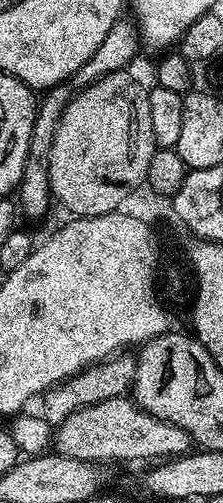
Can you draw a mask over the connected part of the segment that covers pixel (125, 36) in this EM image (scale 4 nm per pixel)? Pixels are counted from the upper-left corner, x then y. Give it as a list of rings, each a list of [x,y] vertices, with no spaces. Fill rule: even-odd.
[[[119,19],[112,23],[112,31],[104,35],[104,40],[100,42],[100,47],[96,47],[96,52],[80,71],[71,75],[69,81],[64,81],[60,85],[54,85],[41,94],[34,110],[34,122],[32,123],[32,139],[28,139],[28,155],[24,159],[24,171],[22,181],[16,190],[16,201],[20,206],[20,213],[26,217],[42,217],[52,206],[52,194],[50,192],[50,176],[48,167],[50,166],[50,156],[52,155],[52,139],[56,139],[56,127],[64,115],[72,98],[77,95],[79,89],[96,83],[102,77],[107,77],[110,73],[120,73],[127,68],[126,64],[138,53],[138,41],[140,42],[140,29],[133,20]]]

